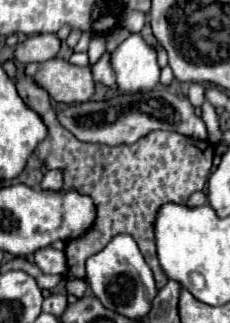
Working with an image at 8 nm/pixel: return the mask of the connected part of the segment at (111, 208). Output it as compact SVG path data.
M18 73L16 87L24 103L42 117L48 129L46 139L38 145L38 155L44 167L62 171L62 191L88 195L96 205L96 219L92 227L84 235L66 241L64 255L68 261L68 275L84 279L84 261L98 253L114 235L128 233L136 239L140 253L150 265L156 289L162 289L168 279L162 275L158 259L154 259L154 233L150 227L150 223L154 223L154 211L158 211L162 203L186 203L194 191L204 189L212 169L214 147L208 141L190 139L174 131L150 131L150 135L132 145L88 145L74 139L74 135L70 135L64 127L58 127L50 97L42 91L42 87L38 87L32 79L26 79L22 73Z

